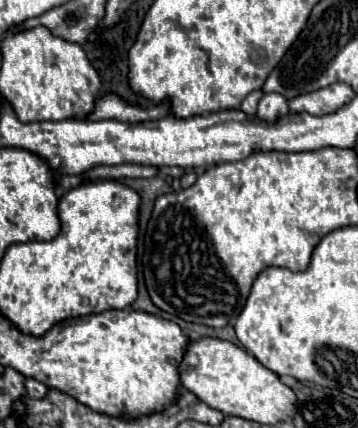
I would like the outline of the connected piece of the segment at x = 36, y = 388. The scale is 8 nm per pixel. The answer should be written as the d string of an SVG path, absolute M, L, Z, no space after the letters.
M25 379L25 391L27 391L27 395L29 397L33 397L33 399L41 399L41 397L45 397L45 393L47 393L47 387L43 385L43 383L39 383L37 379Z

